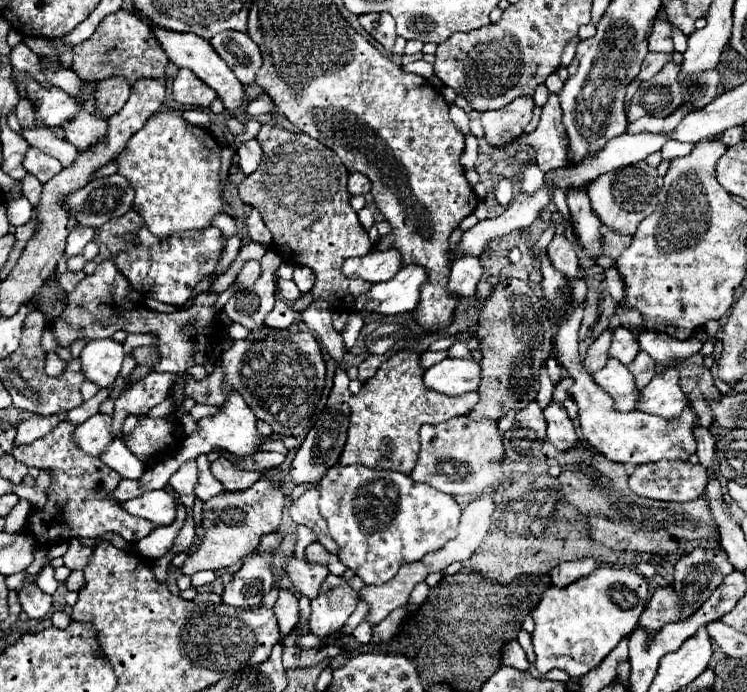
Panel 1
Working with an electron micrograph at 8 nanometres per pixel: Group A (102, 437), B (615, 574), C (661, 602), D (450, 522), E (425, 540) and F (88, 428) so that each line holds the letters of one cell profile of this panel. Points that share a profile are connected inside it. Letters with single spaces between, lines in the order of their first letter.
A F
B
C
D E

